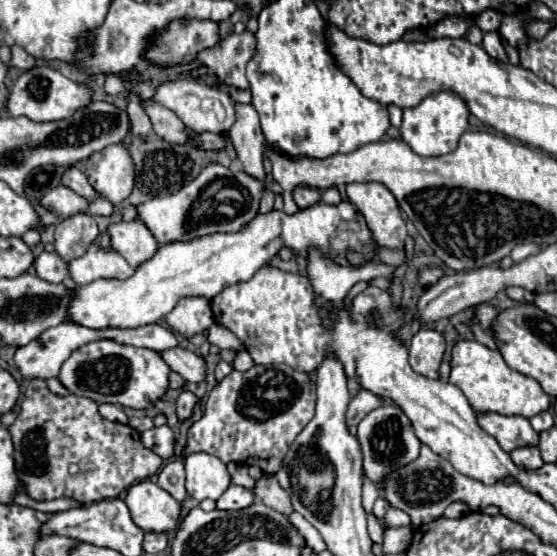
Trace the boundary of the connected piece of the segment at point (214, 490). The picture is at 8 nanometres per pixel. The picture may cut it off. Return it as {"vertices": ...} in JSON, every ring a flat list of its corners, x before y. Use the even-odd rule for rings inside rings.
{"vertices":[[193,453,185,459,185,473,187,493,197,499,213,499,217,501,223,491,231,485,229,471,225,463,209,453]]}

